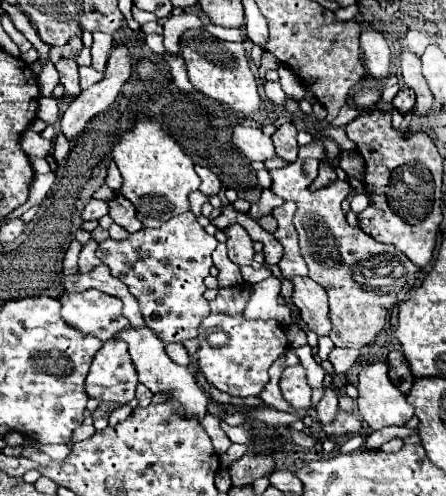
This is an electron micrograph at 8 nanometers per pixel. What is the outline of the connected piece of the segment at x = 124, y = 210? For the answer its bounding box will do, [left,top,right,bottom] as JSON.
[106,192,142,232]

